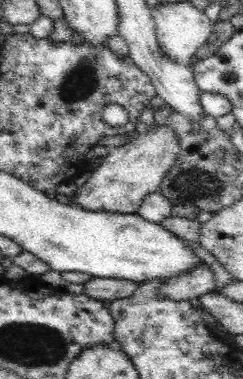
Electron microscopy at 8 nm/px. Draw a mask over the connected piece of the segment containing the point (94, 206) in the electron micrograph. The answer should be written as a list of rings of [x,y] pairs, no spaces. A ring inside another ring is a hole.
[[[154,121],[144,133],[137,133],[127,143],[110,149],[104,154],[104,161],[98,168],[93,168],[91,177],[86,184],[79,188],[74,195],[73,203],[82,209],[93,212],[110,212],[137,214],[143,200],[150,194],[159,190],[160,183],[167,175],[167,172],[175,165],[180,141],[178,135],[166,123],[157,125]]]

